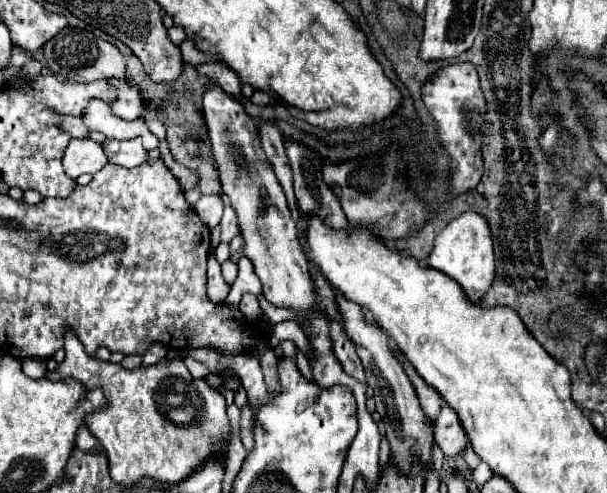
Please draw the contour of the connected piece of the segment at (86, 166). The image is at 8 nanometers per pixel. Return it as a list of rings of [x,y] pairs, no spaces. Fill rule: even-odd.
[[[70,139],[62,165],[68,177],[76,179],[78,175],[98,173],[108,163],[102,147],[92,139]]]

